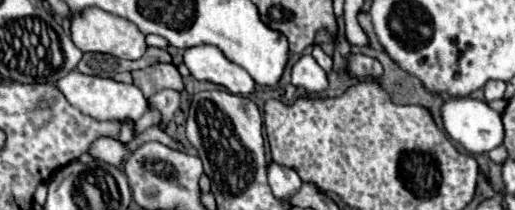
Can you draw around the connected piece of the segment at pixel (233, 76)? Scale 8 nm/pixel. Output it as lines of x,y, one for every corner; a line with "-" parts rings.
196,45
194,49
186,49
184,63
198,81
224,85
236,95
250,95
254,91
254,79
240,65
226,59
216,45

